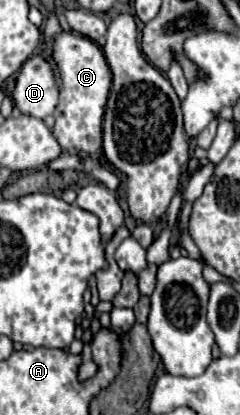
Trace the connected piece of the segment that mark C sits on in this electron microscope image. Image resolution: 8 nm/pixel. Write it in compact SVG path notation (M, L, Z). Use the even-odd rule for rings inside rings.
M62 31L54 37L50 61L58 67L60 75L60 99L54 109L52 135L66 151L100 153L102 151L102 119L112 85L112 71L104 59L102 49L80 35Z

